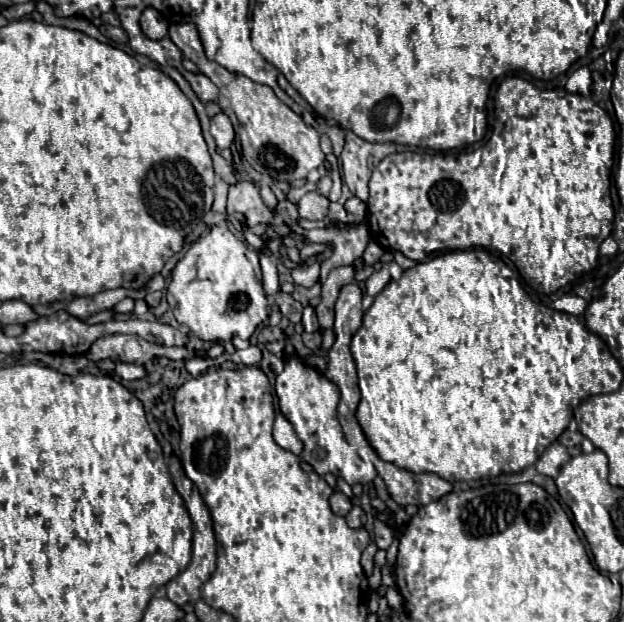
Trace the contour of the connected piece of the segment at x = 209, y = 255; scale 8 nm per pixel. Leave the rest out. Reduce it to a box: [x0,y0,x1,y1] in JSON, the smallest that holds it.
[167,226,271,342]

